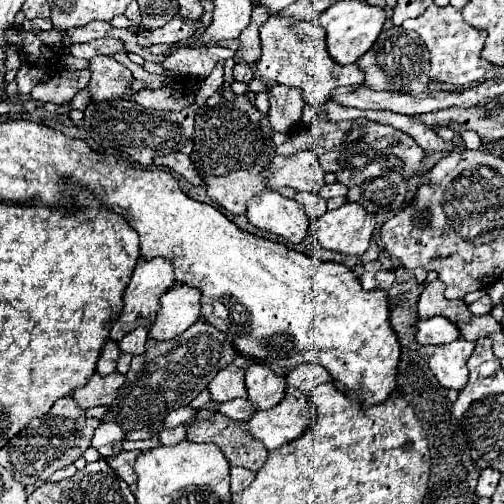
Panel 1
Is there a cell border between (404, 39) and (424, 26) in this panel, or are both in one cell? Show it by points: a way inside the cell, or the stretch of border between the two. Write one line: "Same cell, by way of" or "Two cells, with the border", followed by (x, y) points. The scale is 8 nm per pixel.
Two cells, with the border (403, 25), (406, 29), (413, 29), (417, 34), (419, 34), (419, 36), (423, 39), (423, 42), (427, 45), (428, 51), (430, 52), (430, 81)

